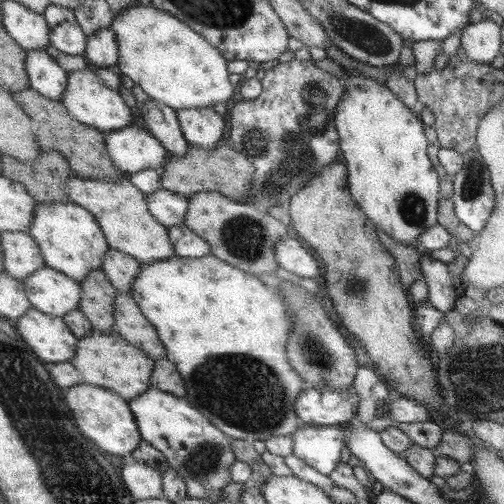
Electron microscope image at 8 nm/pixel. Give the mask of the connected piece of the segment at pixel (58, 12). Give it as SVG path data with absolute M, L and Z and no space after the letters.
M51 4L43 16L50 28L51 47L66 55L86 57L88 36L75 11Z

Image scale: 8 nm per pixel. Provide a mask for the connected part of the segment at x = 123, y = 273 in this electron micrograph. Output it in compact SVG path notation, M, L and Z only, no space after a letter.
M110 248L104 254L104 266L102 269L108 274L110 281L118 291L132 294L135 279L142 266L142 263L138 262L133 255Z

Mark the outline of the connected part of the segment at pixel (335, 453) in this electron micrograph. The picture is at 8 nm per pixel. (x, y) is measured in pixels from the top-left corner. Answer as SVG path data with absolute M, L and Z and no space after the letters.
M305 424L291 435L294 454L321 474L331 475L340 466L346 447L346 434L341 425Z

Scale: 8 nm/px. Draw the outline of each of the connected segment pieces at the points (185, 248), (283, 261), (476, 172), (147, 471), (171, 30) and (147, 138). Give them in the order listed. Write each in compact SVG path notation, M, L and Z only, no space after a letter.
M186 224L168 227L176 254L183 258L203 258L212 254L210 244Z
M283 237L276 242L276 259L279 266L301 278L318 278L321 272L316 254L300 238Z
M472 149L464 154L465 166L463 170L452 176L454 194L451 199L455 203L457 216L476 234L485 230L489 219L496 210L496 190L492 183L492 174L483 155Z
M129 458L122 464L122 474L125 485L135 498L145 500L163 497L163 474L154 467Z
M154 5L129 6L121 14L114 16L110 26L117 35L119 42L119 62L117 67L123 76L128 76L132 82L140 86L149 96L171 106L176 111L190 108L212 107L217 102L226 103L233 96L234 86L229 82L228 59L209 43L209 39L199 34L188 23L169 14Z
M125 127L105 133L106 145L113 162L130 174L142 170L161 169L168 150L144 127Z

